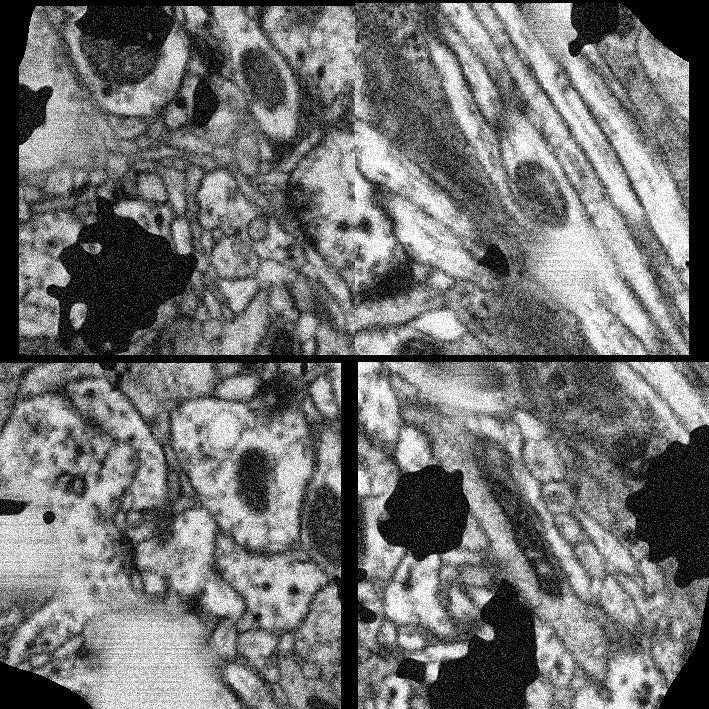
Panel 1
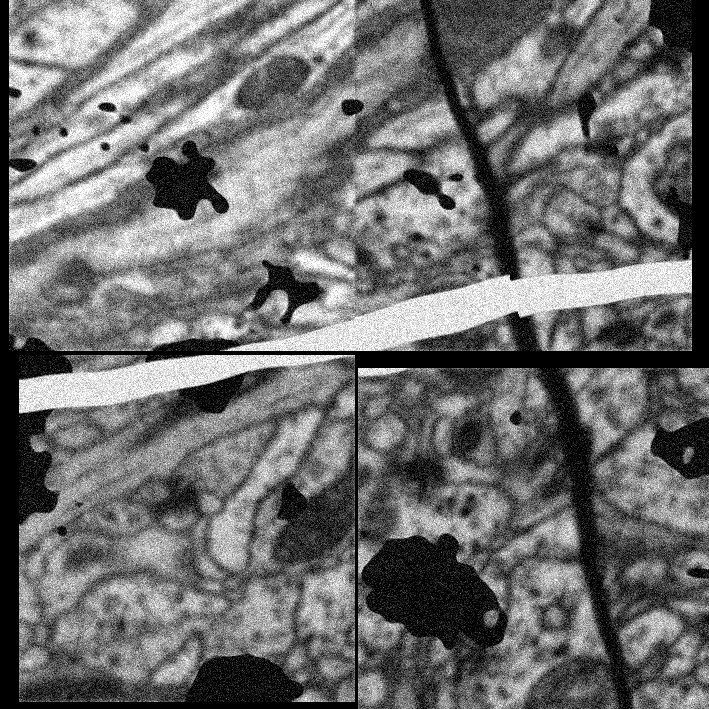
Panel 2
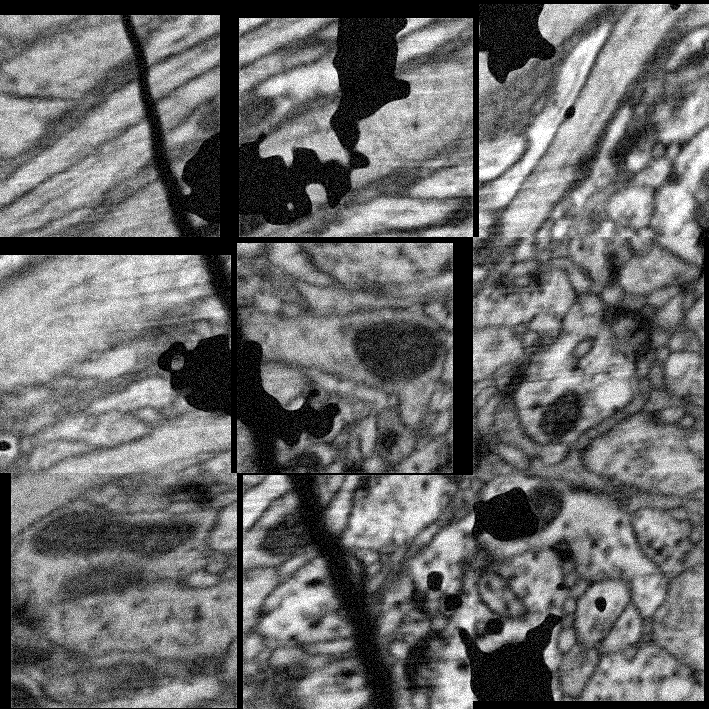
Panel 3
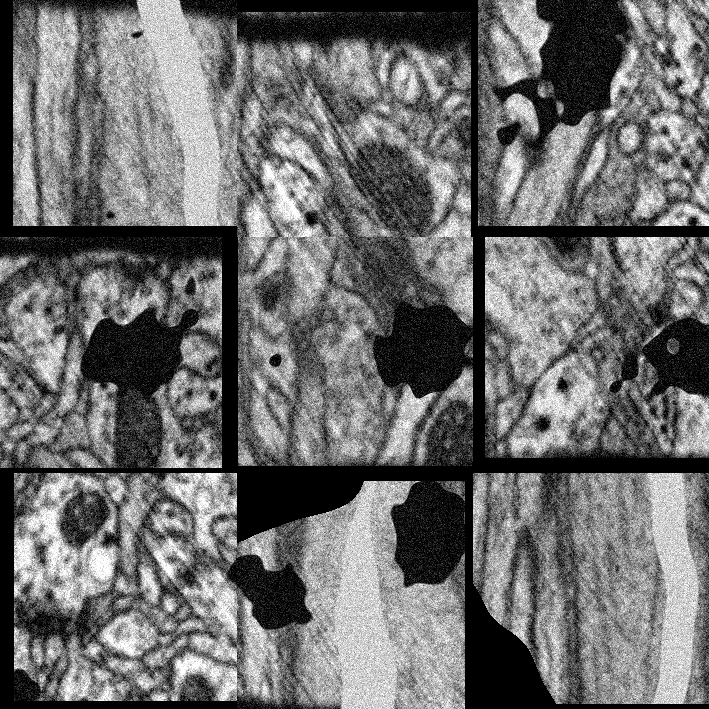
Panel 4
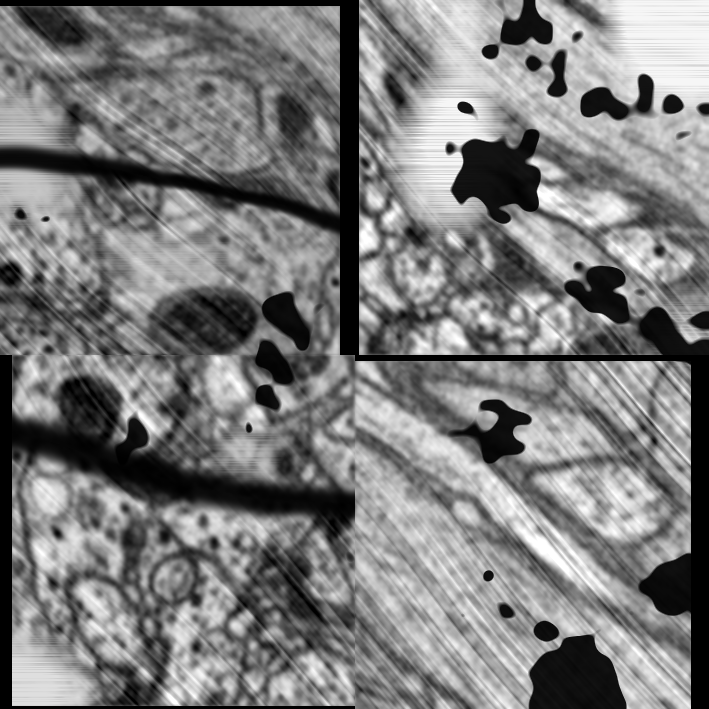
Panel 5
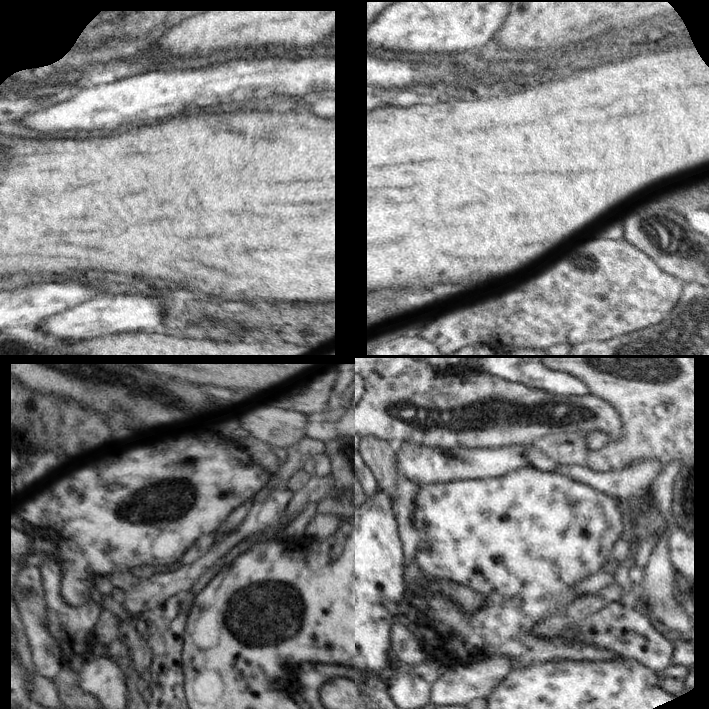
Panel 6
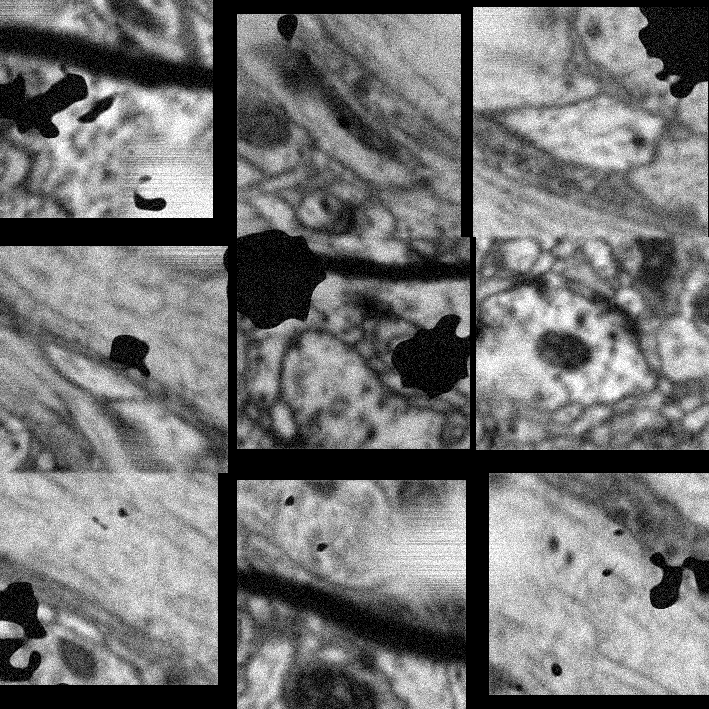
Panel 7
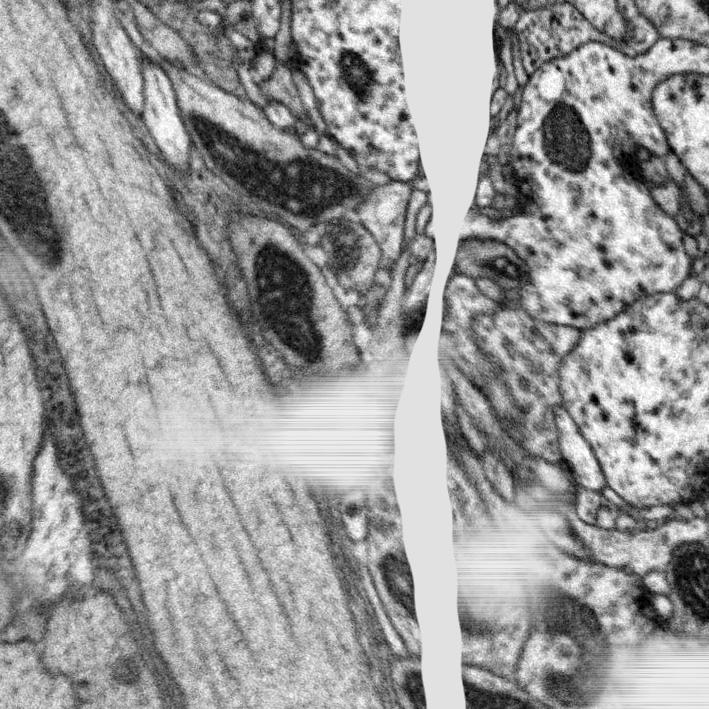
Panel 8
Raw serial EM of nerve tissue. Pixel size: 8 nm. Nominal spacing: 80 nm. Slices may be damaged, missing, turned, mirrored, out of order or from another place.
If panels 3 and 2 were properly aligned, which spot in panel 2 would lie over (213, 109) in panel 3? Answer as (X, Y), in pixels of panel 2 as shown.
(260, 78)

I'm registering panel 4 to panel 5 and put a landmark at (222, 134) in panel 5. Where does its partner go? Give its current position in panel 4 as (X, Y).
(335, 346)

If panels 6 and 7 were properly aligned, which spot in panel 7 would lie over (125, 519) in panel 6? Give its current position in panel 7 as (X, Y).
(543, 352)

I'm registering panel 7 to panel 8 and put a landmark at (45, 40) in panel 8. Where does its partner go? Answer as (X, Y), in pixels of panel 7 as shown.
(37, 296)

